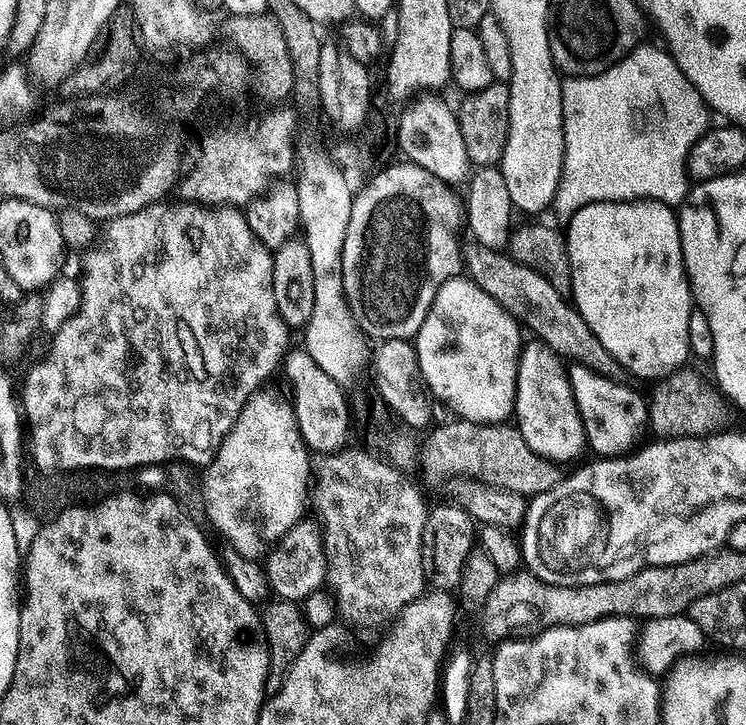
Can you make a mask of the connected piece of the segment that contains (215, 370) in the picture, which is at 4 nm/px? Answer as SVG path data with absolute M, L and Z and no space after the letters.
M288 186L288 188L275 187L270 193L260 196L250 206L252 211L252 228L248 225L248 220L243 216L243 211L237 210L235 207L225 206L219 208L212 208L205 206L187 206L180 204L180 207L176 207L169 202L157 202L155 204L148 205L147 208L138 210L134 214L126 214L125 216L119 216L113 220L107 221L102 228L102 244L104 240L104 248L96 246L91 249L83 257L84 260L84 276L79 277L80 281L80 309L73 314L64 325L51 337L52 349L48 352L48 357L45 358L41 364L36 364L28 372L28 377L24 380L24 396L22 392L22 416L32 416L32 436L36 439L36 458L43 464L44 468L49 470L64 471L75 467L76 464L108 464L114 466L116 464L140 464L140 460L160 460L163 456L170 456L170 460L166 462L160 462L160 464L154 464L152 470L144 468L144 466L132 466L132 486L136 486L136 492L132 492L130 496L136 496L136 500L156 500L156 496L161 496L164 500L172 500L172 504L176 504L176 509L180 511L180 516L184 516L184 520L188 520L188 524L197 524L201 519L202 512L199 507L191 508L186 502L191 496L204 497L206 494L206 470L208 464L216 456L216 451L220 448L220 443L223 442L224 436L234 426L234 422L238 418L238 414L244 407L248 405L249 400L252 399L252 395L256 391L263 389L264 384L271 378L272 372L267 368L268 356L276 362L283 361L286 349L289 347L287 336L290 335L290 329L288 324L280 315L276 312L276 303L274 302L274 282L272 281L272 258L273 253L267 252L260 244L265 244L269 250L275 250L287 243L288 240L293 239L297 235L300 228L300 215L298 214L298 194L295 187Z

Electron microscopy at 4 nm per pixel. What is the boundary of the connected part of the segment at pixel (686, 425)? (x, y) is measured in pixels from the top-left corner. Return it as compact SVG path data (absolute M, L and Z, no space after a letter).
M688 371L671 372L651 385L652 396L647 397L647 427L650 432L652 428L653 437L673 440L679 436L706 436L721 427L720 415L724 412L725 401L711 383L708 385L698 373Z

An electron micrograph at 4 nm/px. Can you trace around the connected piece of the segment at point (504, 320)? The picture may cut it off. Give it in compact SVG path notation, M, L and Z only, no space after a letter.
M467 275L451 276L434 294L434 302L417 330L414 347L420 376L431 395L452 411L453 417L475 424L503 424L516 410L516 375L520 365L522 325L486 290L482 290Z

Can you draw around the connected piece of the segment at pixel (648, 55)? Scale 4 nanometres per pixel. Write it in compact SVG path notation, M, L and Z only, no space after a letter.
M637 46L628 55L622 57L617 64L611 64L604 72L595 76L573 76L562 83L562 118L564 119L564 170L560 175L560 185L554 194L550 205L551 211L556 211L564 222L571 220L573 214L582 210L582 206L590 206L594 202L610 202L611 200L657 200L663 204L679 206L683 204L690 187L688 175L688 156L692 148L710 127L710 109L705 104L700 91L693 86L690 78L682 74L676 65L672 53L660 48L643 48Z

